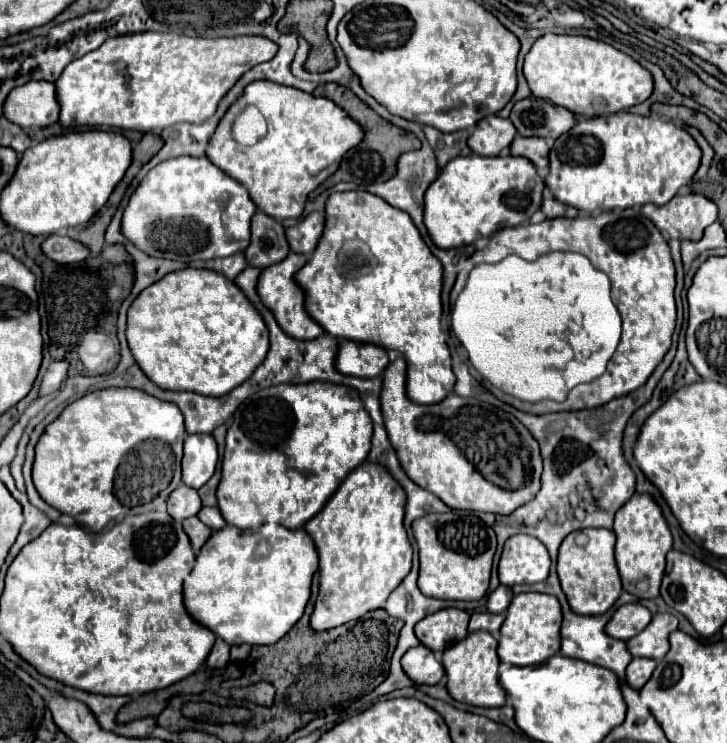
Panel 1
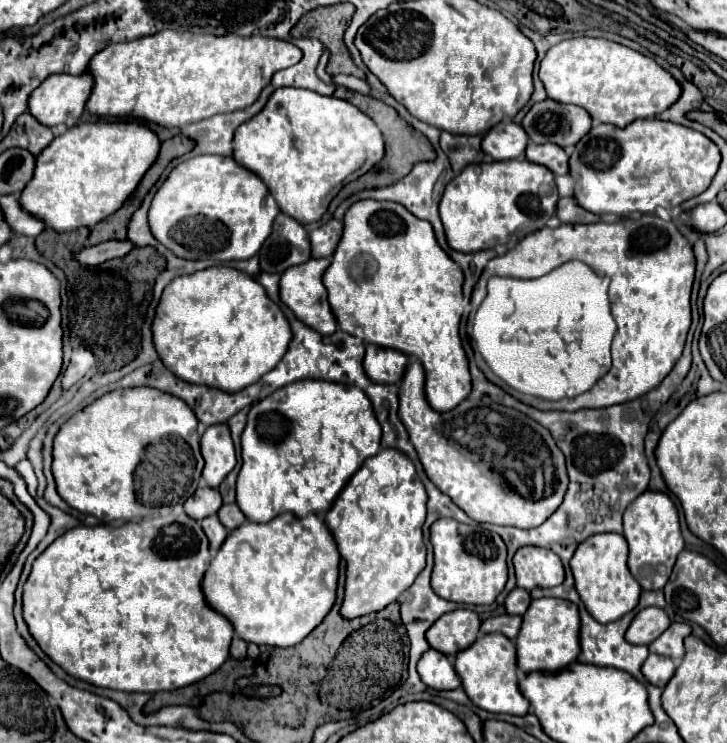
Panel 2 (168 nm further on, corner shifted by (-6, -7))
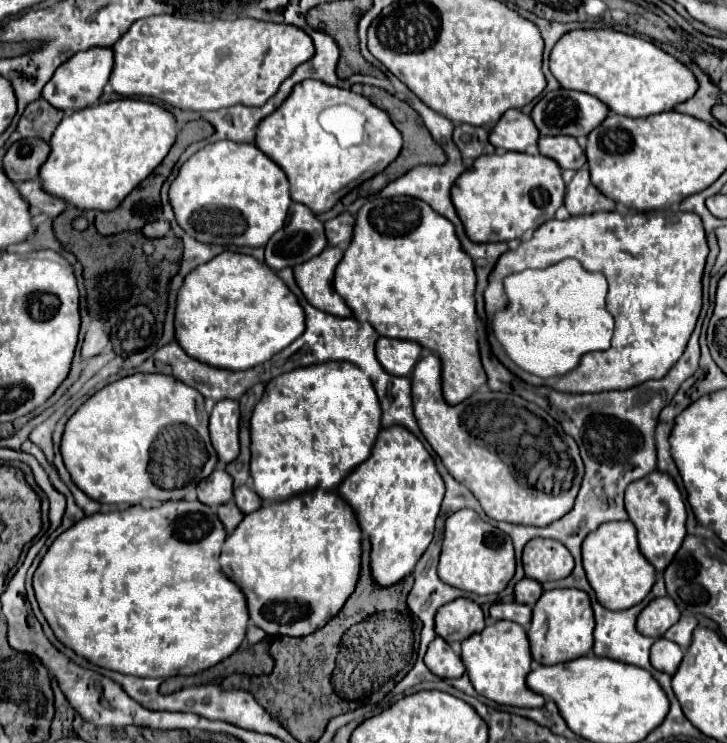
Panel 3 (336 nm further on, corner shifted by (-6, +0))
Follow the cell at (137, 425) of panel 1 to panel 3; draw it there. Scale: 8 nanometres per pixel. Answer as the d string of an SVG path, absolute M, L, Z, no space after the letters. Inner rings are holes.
M132 374L126 378L120 378L108 386L104 386L100 392L96 392L92 398L88 398L76 414L68 420L64 436L62 436L62 458L64 464L76 482L76 486L86 492L92 500L100 504L140 504L142 500L192 500L196 484L210 474L204 472L206 462L210 460L210 452L206 442L210 442L208 432L208 412L204 408L204 396L196 392L196 388L188 388L186 384L180 384L180 380L172 380L172 376L148 376L148 374ZM170 428L168 436L168 454L174 454L174 460L182 464L182 488L160 488L154 484L150 474L150 448L160 430ZM106 446L112 446L112 456L108 458L106 466Z

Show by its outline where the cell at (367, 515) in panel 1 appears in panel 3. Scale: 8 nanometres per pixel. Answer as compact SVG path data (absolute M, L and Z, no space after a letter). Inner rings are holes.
M392 426L382 428L378 440L372 448L368 460L356 466L338 486L338 494L354 508L356 518L362 526L362 532L370 536L372 542L372 576L378 586L392 586L408 576L428 544L434 538L436 518L440 514L440 504L444 498L444 478L438 474L432 454L424 448L424 444L406 428Z

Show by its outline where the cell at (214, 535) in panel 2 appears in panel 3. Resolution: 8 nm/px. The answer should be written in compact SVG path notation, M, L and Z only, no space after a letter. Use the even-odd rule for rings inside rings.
M230 500L228 504L222 504L222 506L218 508L218 518L224 522L226 532L230 534L230 532L234 532L236 526L242 522L244 514L238 510L238 506L234 504L234 500Z

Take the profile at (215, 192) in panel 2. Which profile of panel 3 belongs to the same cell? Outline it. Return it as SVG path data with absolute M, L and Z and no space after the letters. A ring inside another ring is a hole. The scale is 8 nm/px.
M224 140L190 156L170 186L170 202L178 224L200 242L264 246L284 226L292 198L284 170L258 146Z

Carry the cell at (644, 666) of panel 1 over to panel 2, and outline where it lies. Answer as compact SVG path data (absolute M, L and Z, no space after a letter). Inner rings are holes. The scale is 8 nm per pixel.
M650 655L642 665L642 673L644 673L646 681L660 689L664 689L668 679L674 675L674 669L676 669L676 665L672 663L672 659L660 657L660 655Z

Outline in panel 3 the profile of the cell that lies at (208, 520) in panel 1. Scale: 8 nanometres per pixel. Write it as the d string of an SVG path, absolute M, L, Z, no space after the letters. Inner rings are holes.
M242 484L234 490L234 502L238 508L244 510L244 514L250 514L262 506L262 498L246 484Z

